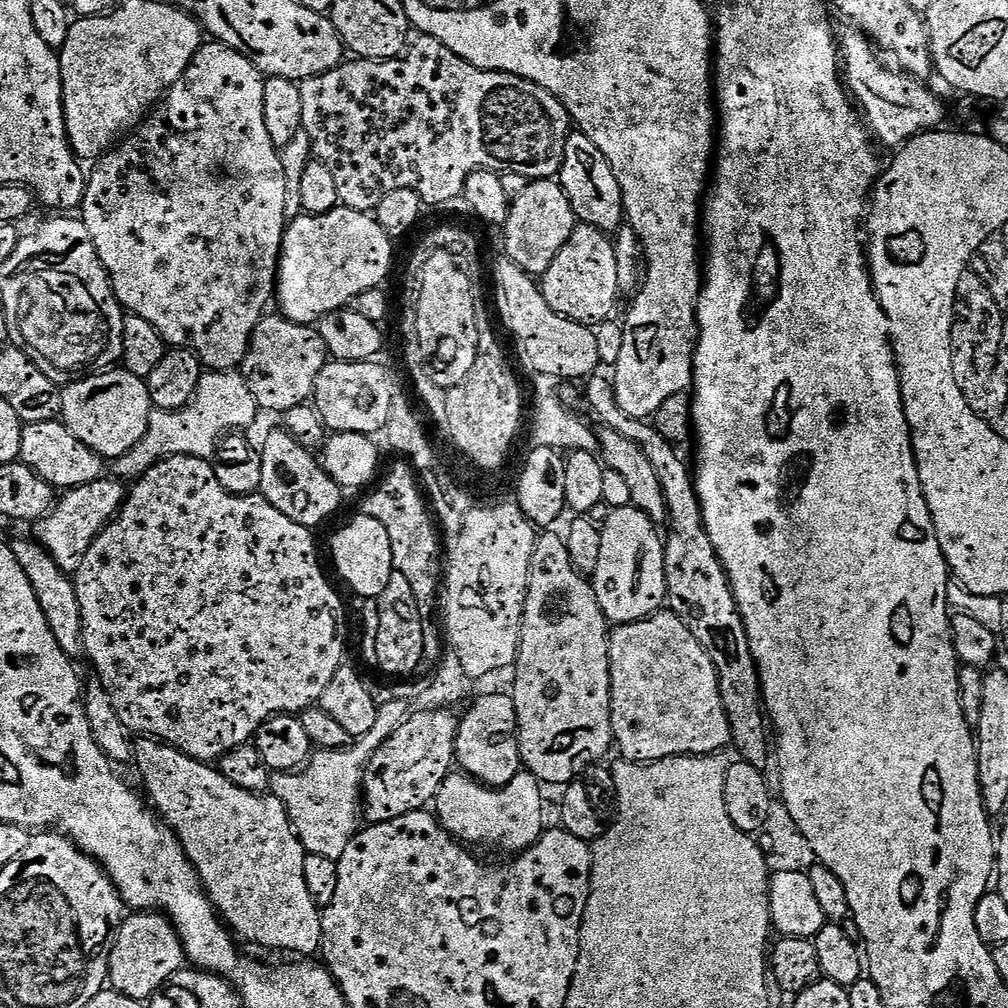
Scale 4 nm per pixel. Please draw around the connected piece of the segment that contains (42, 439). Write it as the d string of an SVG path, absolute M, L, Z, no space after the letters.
M59 419L34 420L23 425L20 431L20 455L19 459L28 464L46 482L52 484L53 489L67 490L77 488L83 484L89 484L101 479L106 464L101 456L86 442L82 442Z

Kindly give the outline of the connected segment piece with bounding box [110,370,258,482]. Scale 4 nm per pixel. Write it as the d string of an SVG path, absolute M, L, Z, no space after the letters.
M236 370L201 371L191 403L185 408L153 411L143 438L120 456L111 457L111 475L121 482L132 482L151 464L167 456L215 457L225 435L233 430L244 430L247 424L255 422L258 413L258 405L247 379L238 373Z

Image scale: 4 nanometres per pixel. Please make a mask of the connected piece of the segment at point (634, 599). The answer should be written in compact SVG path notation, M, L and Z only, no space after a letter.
M616 506L611 509L612 521L602 528L602 554L594 573L598 600L609 621L617 625L631 620L645 620L661 611L670 596L669 550L662 528L643 509Z

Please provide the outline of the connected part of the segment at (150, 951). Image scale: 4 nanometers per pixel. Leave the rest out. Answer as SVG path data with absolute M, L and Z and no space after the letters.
M136 910L121 919L106 957L106 969L111 987L122 994L147 1001L157 995L171 981L172 976L185 967L185 941L176 925L158 910Z

